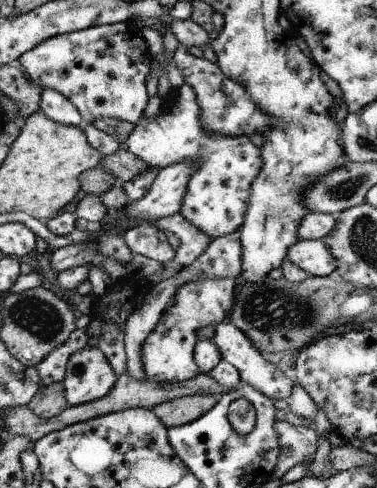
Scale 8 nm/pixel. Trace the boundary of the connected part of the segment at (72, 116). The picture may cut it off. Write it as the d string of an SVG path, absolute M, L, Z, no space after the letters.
M50 88L41 89L40 92L40 110L47 118L64 125L82 126L84 122L80 112L64 94Z

